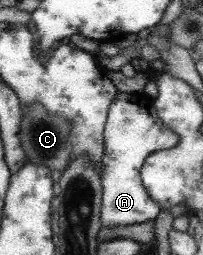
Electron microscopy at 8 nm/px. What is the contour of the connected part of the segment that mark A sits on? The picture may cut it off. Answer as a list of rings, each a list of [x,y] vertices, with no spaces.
[[[118,93],[118,97],[110,104],[107,122],[105,123],[103,139],[104,144],[104,168],[102,168],[101,182],[103,185],[103,198],[101,203],[100,223],[101,228],[108,226],[124,226],[146,223],[155,220],[160,213],[160,205],[150,199],[148,191],[143,185],[140,170],[154,151],[170,149],[179,142],[179,137],[158,118],[155,105],[143,93]]]

